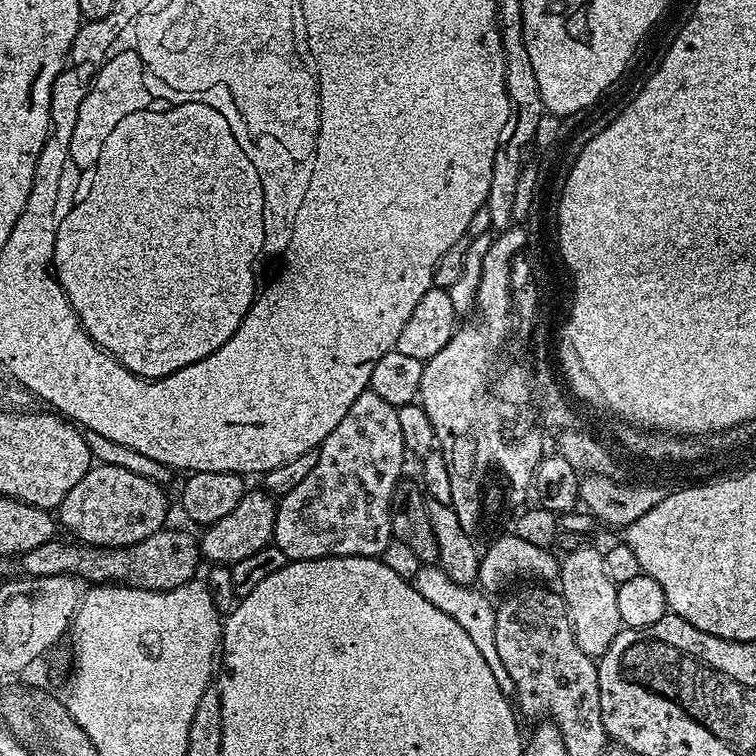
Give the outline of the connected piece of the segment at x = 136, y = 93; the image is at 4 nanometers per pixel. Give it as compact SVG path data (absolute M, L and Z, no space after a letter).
M135 59L104 61L100 72L92 80L90 90L78 110L78 122L74 122L74 138L70 138L70 157L78 158L88 167L95 169L98 162L98 154L102 154L102 145L106 143L106 137L126 118L126 114L132 114L151 107L153 98L146 90L145 81L140 81L141 69Z

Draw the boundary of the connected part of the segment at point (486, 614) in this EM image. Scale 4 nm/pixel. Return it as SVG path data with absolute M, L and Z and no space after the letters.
M425 564L420 567L416 575L411 577L411 581L412 585L418 590L418 594L422 594L422 598L426 598L426 602L431 602L442 616L454 618L454 622L458 626L462 626L464 633L470 637L472 647L481 652L482 658L486 658L486 666L490 666L500 689L506 694L515 693L516 683L514 678L510 678L506 666L502 666L502 657L498 654L498 646L494 643L496 610L493 601L488 601L491 599L475 587L454 582L436 564Z

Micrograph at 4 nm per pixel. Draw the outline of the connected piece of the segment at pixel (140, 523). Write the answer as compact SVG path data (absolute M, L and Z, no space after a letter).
M96 464L88 469L82 482L78 482L78 486L66 494L58 509L58 520L85 546L129 548L131 544L142 542L159 528L165 527L168 500L164 492L161 485L150 478L142 478L142 474L122 470L122 466Z

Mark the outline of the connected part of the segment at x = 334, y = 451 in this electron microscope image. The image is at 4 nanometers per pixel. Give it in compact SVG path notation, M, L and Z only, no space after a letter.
M371 390L358 394L358 398L354 398L354 406L350 406L350 410L346 410L346 418L342 418L342 422L338 422L338 426L334 426L334 430L330 430L328 437L320 443L318 462L314 462L314 470L310 470L310 474L306 474L306 478L302 478L302 482L298 482L298 486L294 486L294 490L290 490L290 494L279 497L276 506L276 521L274 522L272 539L274 541L274 547L282 550L282 554L286 554L289 562L293 560L321 560L327 556L383 557L386 546L393 543L392 495L394 494L396 485L400 483L402 477L405 475L404 454L406 455L406 447L398 414L398 408L395 408L390 402L378 398L378 394L374 394Z

